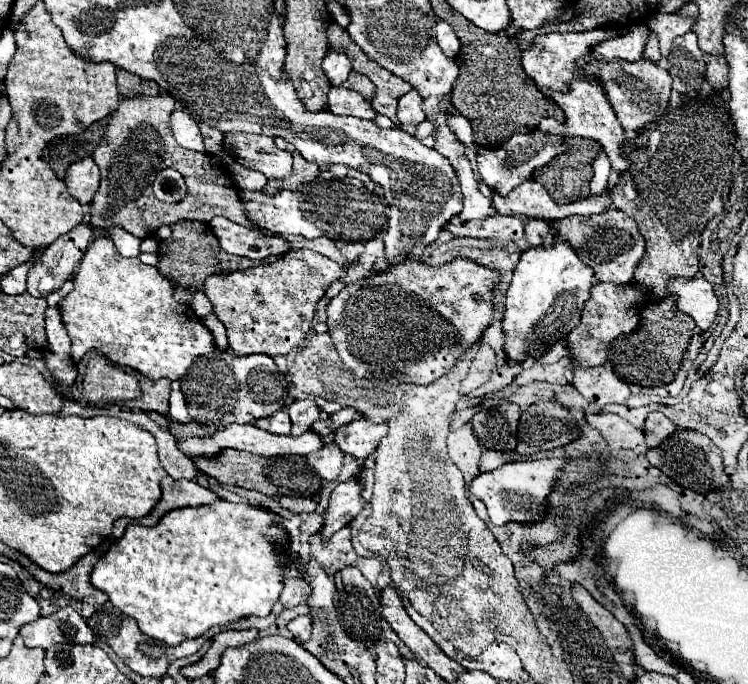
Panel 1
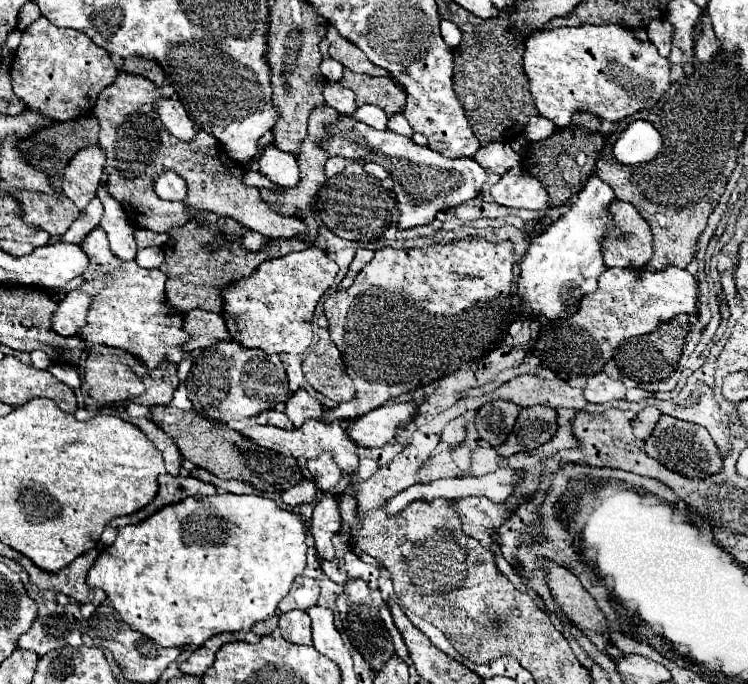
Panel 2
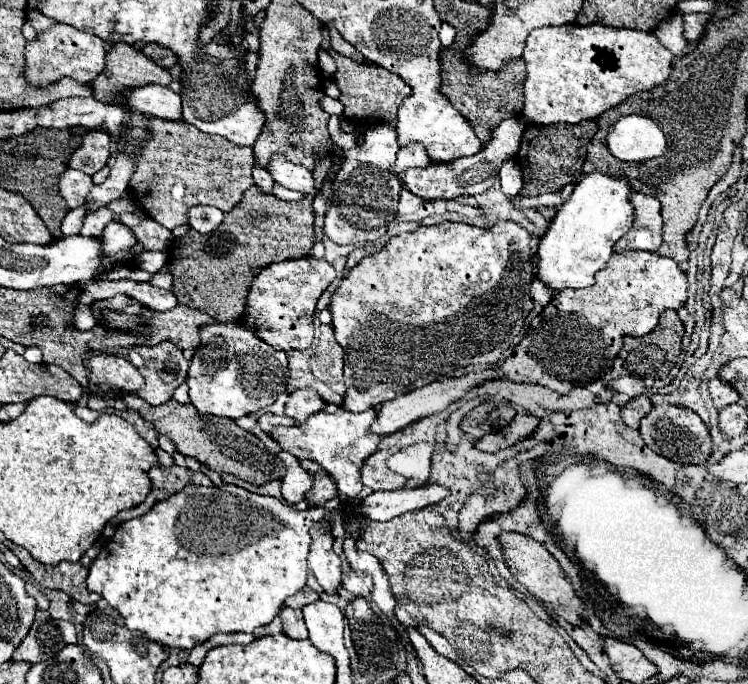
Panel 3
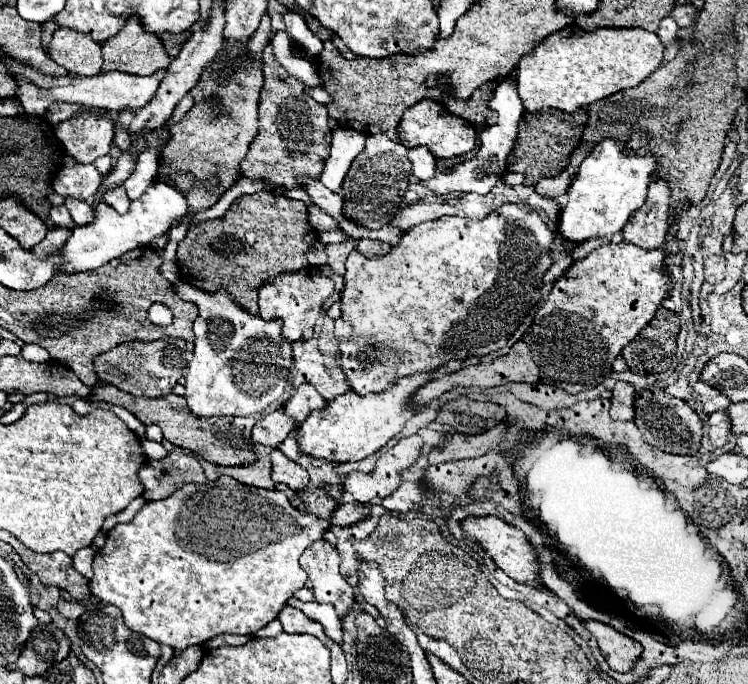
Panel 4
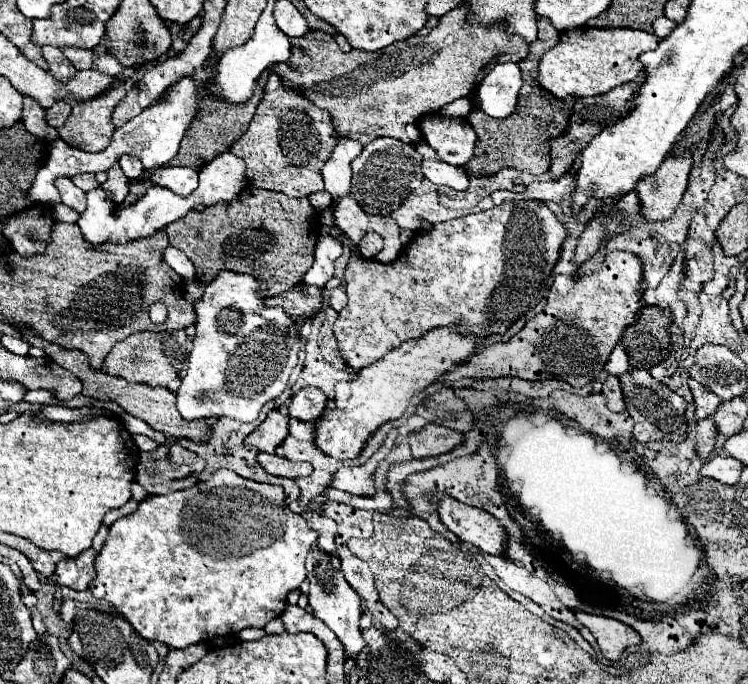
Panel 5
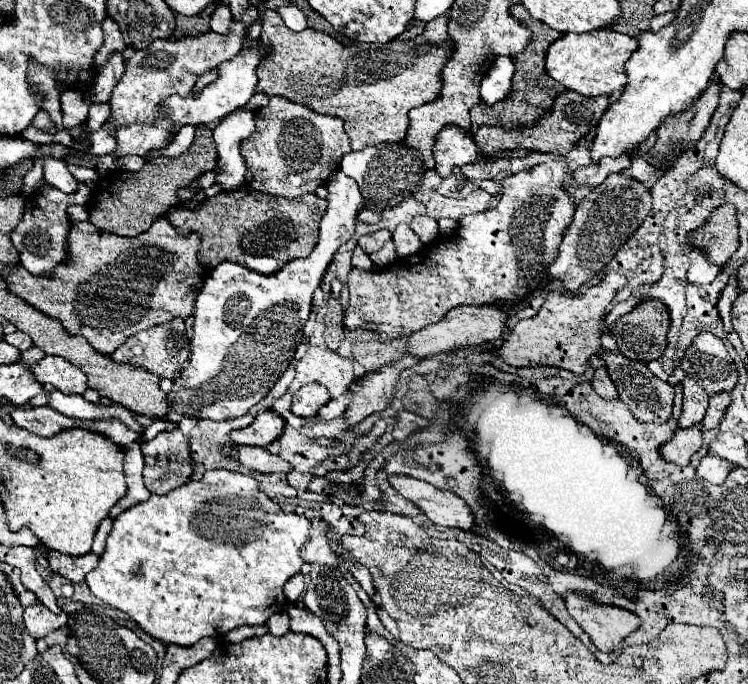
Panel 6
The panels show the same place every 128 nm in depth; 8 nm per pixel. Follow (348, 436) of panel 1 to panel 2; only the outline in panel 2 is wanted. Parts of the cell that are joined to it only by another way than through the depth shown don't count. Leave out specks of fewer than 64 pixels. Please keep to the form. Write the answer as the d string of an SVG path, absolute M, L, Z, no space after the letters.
M414 400L384 404L368 412L366 416L360 416L358 420L354 420L348 432L360 446L378 448L392 442L392 438L400 430L400 424L412 420L414 410L416 410Z

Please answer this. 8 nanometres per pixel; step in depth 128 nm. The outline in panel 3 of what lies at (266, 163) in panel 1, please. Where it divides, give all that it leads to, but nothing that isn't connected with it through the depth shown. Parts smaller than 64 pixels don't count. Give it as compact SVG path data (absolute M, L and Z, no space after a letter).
M274 158L272 166L268 166L268 172L274 178L274 182L284 188L298 190L298 192L312 196L312 198L316 198L320 194L320 190L314 184L312 172L308 172L304 166L286 162L284 158Z

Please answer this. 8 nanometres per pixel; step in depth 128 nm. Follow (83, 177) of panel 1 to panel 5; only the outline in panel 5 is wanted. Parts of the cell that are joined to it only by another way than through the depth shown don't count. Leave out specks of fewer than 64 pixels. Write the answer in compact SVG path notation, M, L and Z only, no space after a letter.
M116 76L112 86L106 88L100 96L86 100L86 104L72 104L72 114L68 116L66 124L58 128L60 138L76 148L82 148L84 152L104 150L114 128L108 116L124 96L124 78Z

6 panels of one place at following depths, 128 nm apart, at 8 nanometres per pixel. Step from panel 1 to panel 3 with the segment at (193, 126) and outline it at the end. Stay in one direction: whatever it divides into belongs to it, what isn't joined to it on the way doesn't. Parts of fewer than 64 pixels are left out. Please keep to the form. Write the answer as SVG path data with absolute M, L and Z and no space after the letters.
M146 84L138 88L128 88L122 92L124 104L128 104L130 110L158 116L164 120L182 120L182 108L180 108L180 94L172 92L166 86L160 84Z

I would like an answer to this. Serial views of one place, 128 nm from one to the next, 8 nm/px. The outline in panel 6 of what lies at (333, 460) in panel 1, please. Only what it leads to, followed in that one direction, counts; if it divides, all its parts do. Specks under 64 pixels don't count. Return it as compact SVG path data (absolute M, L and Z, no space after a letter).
M312 520L310 536L300 552L302 560L306 564L322 564L328 568L338 566L338 558L336 558L334 550L330 548L326 534L328 534L328 522L326 520Z

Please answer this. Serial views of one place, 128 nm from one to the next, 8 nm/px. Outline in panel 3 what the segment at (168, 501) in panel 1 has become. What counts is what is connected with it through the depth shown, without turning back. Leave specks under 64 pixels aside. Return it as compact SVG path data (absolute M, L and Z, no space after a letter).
M152 466L152 470L148 472L148 478L152 482L152 490L146 496L146 500L130 510L122 510L112 522L108 522L108 526L104 528L104 536L110 538L114 534L114 526L120 522L126 522L130 518L142 516L144 512L148 512L156 502L172 496L174 492L180 492L186 484L204 484L210 486L210 478L202 472L194 472L190 468L182 468L182 466Z

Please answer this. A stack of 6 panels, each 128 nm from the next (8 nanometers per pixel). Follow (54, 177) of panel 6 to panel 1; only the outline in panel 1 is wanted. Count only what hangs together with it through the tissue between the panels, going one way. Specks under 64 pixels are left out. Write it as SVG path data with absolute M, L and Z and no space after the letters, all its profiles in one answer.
M100 236L92 240L84 258L78 264L78 270L72 282L74 282L74 290L58 304L58 308L62 312L62 320L72 340L72 358L76 362L88 350L96 348L112 362L130 366L152 380L156 378L176 380L184 376L186 368L198 356L204 356L216 350L210 330L200 322L194 310L190 310L190 306L186 304L178 304L172 298L170 280L164 278L154 266L142 264L138 258L120 256L108 236Z

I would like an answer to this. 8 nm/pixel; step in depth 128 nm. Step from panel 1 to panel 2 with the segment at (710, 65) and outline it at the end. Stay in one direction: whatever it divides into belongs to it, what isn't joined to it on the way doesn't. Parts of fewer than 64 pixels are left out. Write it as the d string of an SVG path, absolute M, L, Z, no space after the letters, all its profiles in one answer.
M702 14L696 22L696 34L694 34L694 52L700 62L708 62L718 52L718 38L712 30L712 22L708 14Z

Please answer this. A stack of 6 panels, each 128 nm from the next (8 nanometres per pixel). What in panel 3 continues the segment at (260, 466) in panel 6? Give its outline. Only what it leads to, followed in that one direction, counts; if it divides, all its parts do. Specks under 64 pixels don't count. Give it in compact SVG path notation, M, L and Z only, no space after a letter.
M282 450L278 456L280 456L280 460L282 460L284 468L286 468L286 476L282 478L282 496L284 496L286 502L296 504L310 490L312 476L300 466L298 458L294 458L292 454Z

